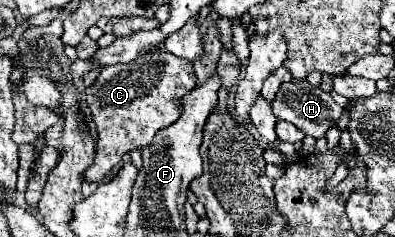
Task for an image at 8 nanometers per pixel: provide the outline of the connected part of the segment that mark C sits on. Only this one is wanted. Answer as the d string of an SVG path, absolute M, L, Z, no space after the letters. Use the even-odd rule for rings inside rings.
M163 49L141 53L127 65L105 67L93 81L93 85L85 89L85 103L91 111L99 141L95 161L83 173L83 179L89 183L97 183L123 159L125 153L147 147L159 129L179 119L181 107L177 105L177 101L195 85L197 77L193 71L193 63L179 59Z

